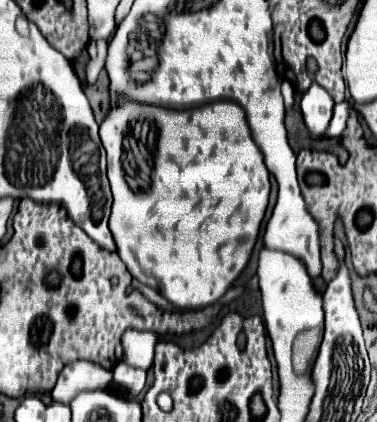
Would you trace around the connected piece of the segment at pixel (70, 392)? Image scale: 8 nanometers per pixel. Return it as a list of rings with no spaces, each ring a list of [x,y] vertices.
[[[77,360],[63,368],[51,394],[53,394],[53,400],[69,404],[79,392],[107,388],[111,380],[113,380],[111,370],[105,370],[103,366],[97,366],[91,362]]]

